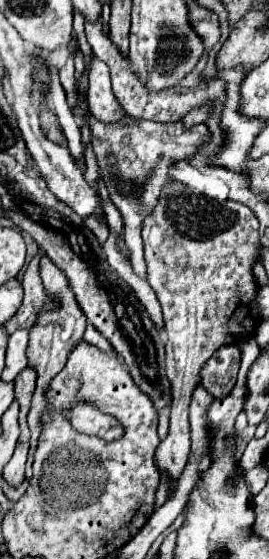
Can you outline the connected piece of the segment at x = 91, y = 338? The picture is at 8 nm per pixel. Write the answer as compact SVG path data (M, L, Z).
M91 325L86 327L83 339L108 354L117 355L111 344L109 344L108 340Z

